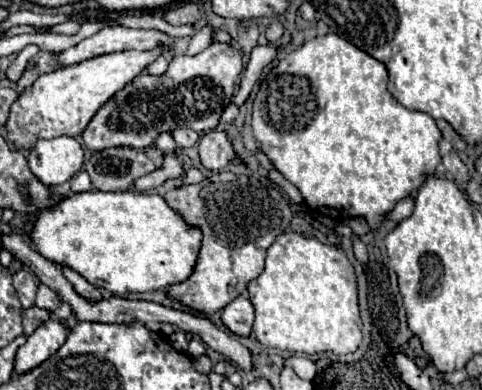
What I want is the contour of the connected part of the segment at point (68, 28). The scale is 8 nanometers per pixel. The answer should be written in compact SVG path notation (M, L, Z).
M69 20L69 22L63 22L63 24L57 24L57 26L51 26L51 28L47 28L47 32L55 32L55 34L67 34L67 36L71 36L71 34L77 34L79 32L79 22L75 22L75 20Z

